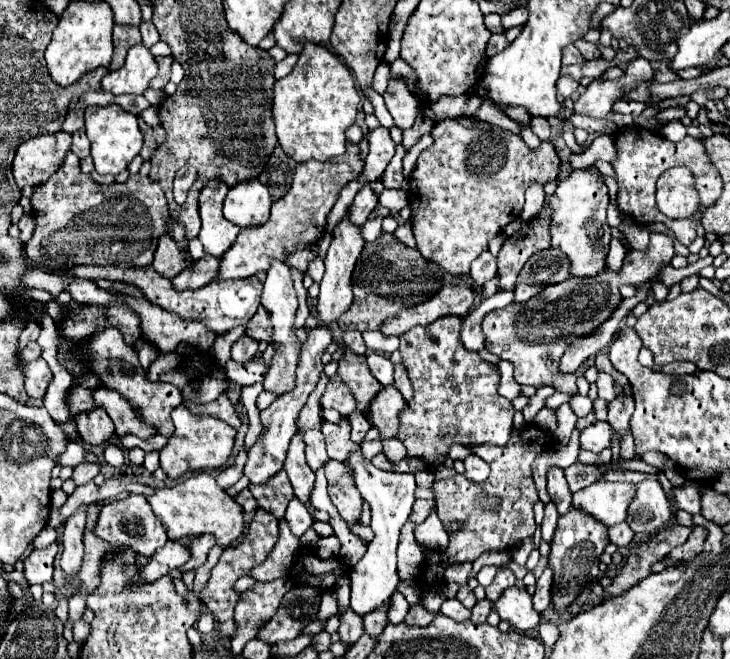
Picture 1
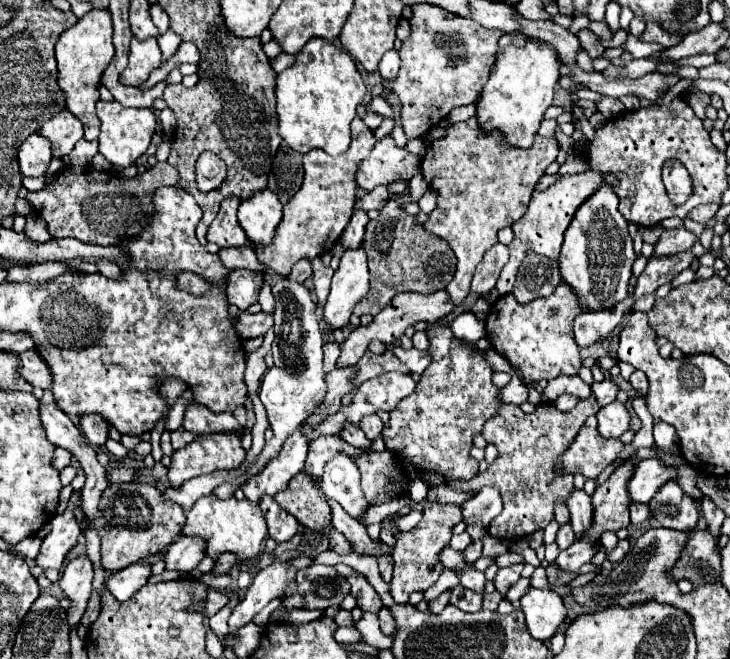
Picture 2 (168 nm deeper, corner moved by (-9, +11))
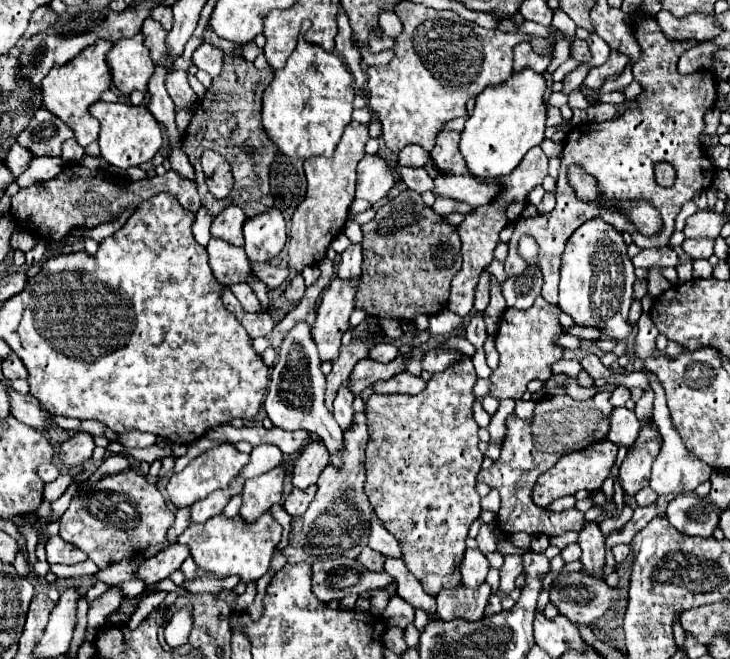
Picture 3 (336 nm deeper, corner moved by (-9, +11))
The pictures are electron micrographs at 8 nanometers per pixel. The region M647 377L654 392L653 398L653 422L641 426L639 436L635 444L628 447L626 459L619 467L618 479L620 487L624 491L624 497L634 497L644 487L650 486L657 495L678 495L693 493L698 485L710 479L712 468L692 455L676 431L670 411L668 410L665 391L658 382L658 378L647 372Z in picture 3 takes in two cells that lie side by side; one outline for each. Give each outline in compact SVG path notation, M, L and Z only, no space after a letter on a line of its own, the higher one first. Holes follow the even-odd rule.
M647 372L647 377L651 386L651 391L654 392L653 398L653 424L657 425L657 429L662 437L661 451L659 451L654 464L651 467L651 475L649 486L656 492L657 495L678 495L684 493L693 493L698 485L710 479L713 472L712 468L697 459L692 455L684 444L681 437L676 431L672 418L670 418L670 411L668 410L665 391L658 382L658 378L653 374Z
M643 424L635 444L628 447L618 479L624 497L634 497L649 486L651 467L661 451L662 437L656 424Z

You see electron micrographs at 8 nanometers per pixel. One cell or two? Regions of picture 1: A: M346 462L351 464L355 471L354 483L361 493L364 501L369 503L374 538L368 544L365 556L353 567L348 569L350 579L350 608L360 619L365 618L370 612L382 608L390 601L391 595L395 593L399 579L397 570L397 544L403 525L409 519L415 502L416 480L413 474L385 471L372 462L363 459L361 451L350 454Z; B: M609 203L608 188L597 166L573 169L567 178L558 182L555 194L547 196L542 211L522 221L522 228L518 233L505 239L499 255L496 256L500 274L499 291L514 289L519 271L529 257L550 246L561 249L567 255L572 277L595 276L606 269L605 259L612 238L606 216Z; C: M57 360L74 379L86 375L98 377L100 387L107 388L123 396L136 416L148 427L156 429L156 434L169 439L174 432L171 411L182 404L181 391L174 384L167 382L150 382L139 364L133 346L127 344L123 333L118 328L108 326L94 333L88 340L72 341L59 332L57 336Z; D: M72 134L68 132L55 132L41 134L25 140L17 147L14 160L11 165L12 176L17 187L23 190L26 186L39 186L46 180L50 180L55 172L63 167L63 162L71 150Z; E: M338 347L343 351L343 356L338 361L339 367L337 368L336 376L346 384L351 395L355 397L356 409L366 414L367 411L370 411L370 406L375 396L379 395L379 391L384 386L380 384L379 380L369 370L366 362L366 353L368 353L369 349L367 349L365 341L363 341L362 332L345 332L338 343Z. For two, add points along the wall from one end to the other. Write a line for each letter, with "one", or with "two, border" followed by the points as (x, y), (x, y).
A: one
B: two, border (545, 208), (549, 217), (547, 220), (547, 231), (550, 236), (551, 245)
C: one
D: one
E: two, border (340, 341), (348, 345), (356, 353), (365, 355)

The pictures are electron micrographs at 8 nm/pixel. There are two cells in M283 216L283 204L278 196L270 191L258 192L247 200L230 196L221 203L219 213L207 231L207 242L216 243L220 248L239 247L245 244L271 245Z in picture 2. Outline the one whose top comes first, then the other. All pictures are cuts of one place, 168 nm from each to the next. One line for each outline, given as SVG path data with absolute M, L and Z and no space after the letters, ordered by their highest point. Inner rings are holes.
M269 188L241 200L237 211L240 228L253 246L273 243L282 216L283 204Z
M235 196L224 199L219 213L207 231L207 242L216 243L220 248L239 247L250 243L237 219L240 203L241 199Z

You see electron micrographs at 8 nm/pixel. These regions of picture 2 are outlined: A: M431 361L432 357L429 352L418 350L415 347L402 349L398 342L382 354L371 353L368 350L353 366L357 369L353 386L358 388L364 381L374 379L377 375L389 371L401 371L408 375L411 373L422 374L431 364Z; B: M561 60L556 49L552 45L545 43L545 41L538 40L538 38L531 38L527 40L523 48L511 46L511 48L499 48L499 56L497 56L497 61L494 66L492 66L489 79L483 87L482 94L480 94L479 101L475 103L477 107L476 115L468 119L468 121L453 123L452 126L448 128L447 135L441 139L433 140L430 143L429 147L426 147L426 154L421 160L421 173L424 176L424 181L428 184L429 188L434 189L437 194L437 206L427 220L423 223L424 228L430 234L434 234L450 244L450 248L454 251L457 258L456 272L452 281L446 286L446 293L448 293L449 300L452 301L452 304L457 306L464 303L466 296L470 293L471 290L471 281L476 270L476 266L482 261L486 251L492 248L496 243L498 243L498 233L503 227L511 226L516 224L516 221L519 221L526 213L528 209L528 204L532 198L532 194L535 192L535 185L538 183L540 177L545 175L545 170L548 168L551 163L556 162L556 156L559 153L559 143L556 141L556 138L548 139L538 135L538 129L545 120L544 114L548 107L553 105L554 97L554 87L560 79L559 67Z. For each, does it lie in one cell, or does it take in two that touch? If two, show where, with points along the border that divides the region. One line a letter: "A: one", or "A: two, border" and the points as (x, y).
A: two, border (388, 348), (400, 360), (411, 372)
B: two, border (475, 116), (482, 134), (497, 133), (509, 147), (528, 148), (534, 143), (537, 133)

